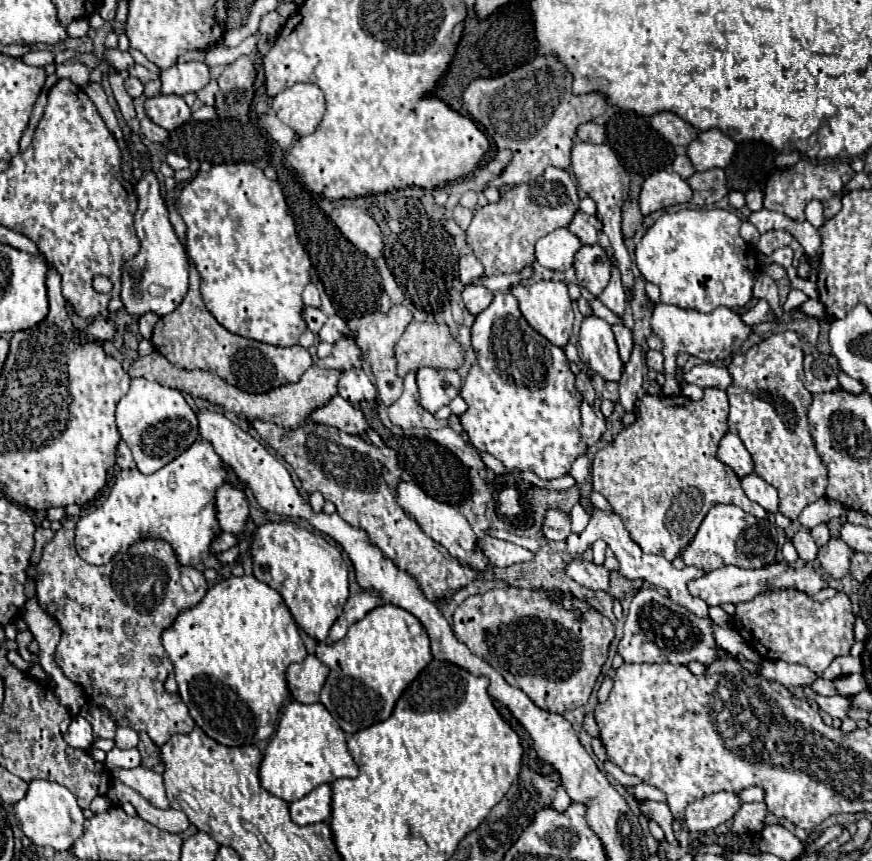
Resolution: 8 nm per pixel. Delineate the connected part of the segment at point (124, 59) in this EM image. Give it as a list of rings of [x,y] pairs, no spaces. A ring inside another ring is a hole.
[[[107,50],[107,52],[103,52],[103,58],[107,58],[109,64],[115,66],[117,70],[127,70],[129,62],[131,62],[131,66],[135,66],[133,56],[129,56],[127,52],[121,52],[121,50]]]

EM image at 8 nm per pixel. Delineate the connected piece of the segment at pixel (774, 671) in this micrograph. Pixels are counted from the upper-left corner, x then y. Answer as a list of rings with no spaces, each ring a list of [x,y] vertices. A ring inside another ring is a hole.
[[[767,660],[761,666],[761,674],[774,682],[779,682],[787,688],[813,684],[819,676],[805,666],[799,664],[787,664],[783,660]]]

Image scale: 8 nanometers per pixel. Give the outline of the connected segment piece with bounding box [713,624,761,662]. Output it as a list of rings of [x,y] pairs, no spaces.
[[[713,624],[713,636],[715,636],[715,642],[723,650],[727,650],[735,656],[743,654],[751,662],[761,662],[761,656],[757,656],[757,652],[753,652],[753,648],[749,648],[749,644],[745,644],[745,640],[739,636],[739,632],[731,632],[727,628],[721,628],[721,626]]]

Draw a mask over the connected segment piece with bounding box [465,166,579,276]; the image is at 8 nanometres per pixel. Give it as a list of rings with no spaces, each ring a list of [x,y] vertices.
[[[547,168],[539,180],[517,184],[509,188],[499,202],[479,206],[465,230],[467,246],[481,260],[485,276],[517,272],[535,262],[535,242],[557,228],[569,226],[573,212],[579,210],[577,184],[567,170]]]

